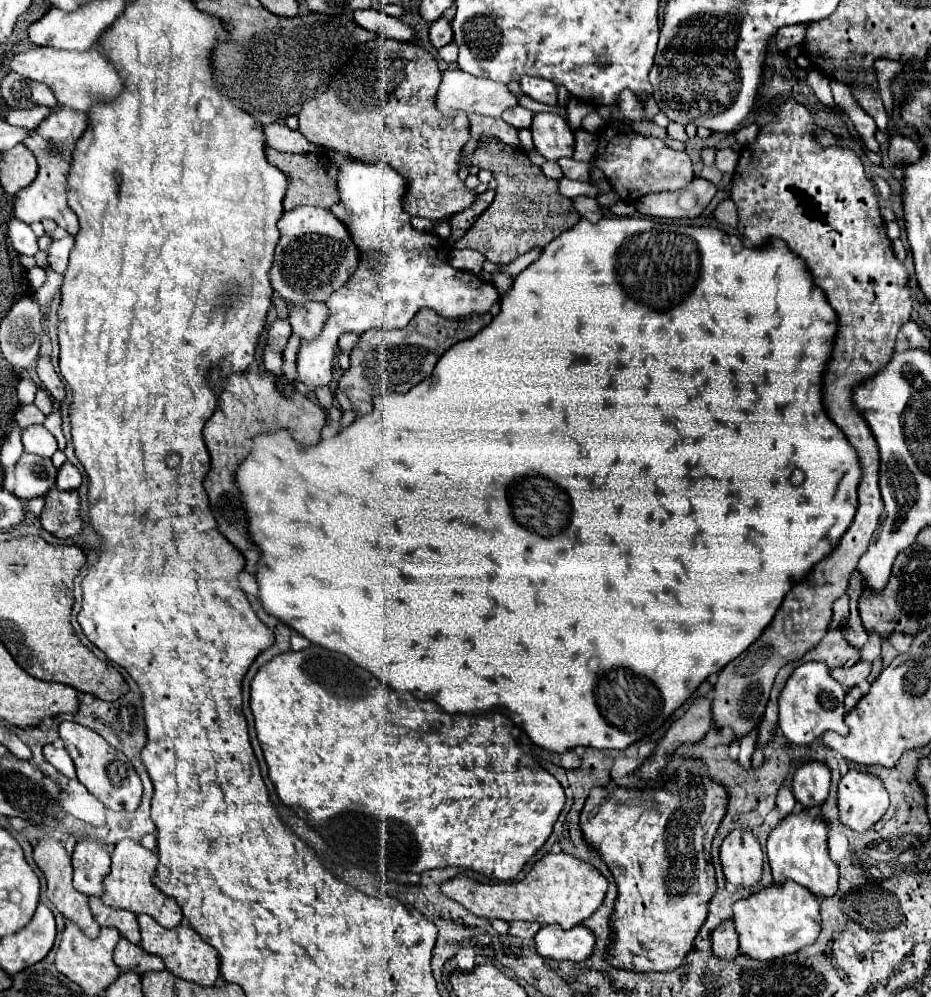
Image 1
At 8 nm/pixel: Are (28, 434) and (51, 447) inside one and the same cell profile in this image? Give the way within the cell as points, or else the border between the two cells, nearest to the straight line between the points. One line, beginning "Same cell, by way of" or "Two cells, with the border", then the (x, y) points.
Same cell, by way of (38, 447)

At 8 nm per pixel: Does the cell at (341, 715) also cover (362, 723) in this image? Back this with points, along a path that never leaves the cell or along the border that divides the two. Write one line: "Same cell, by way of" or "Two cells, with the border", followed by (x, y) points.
Same cell, by way of (351, 721)

